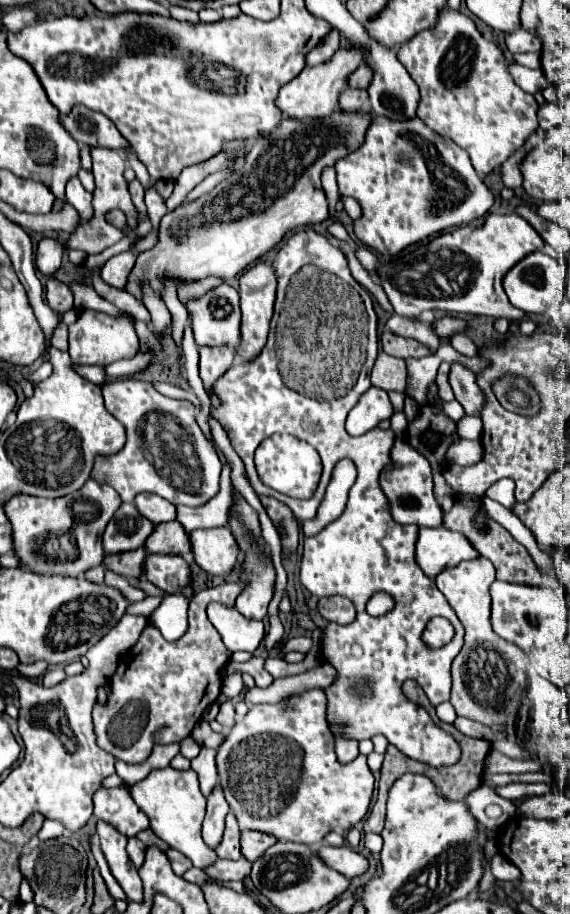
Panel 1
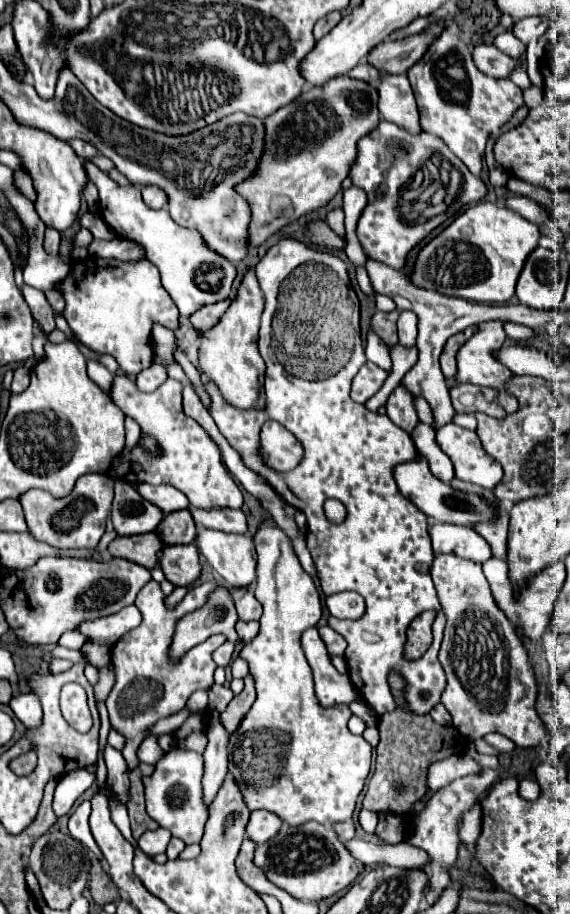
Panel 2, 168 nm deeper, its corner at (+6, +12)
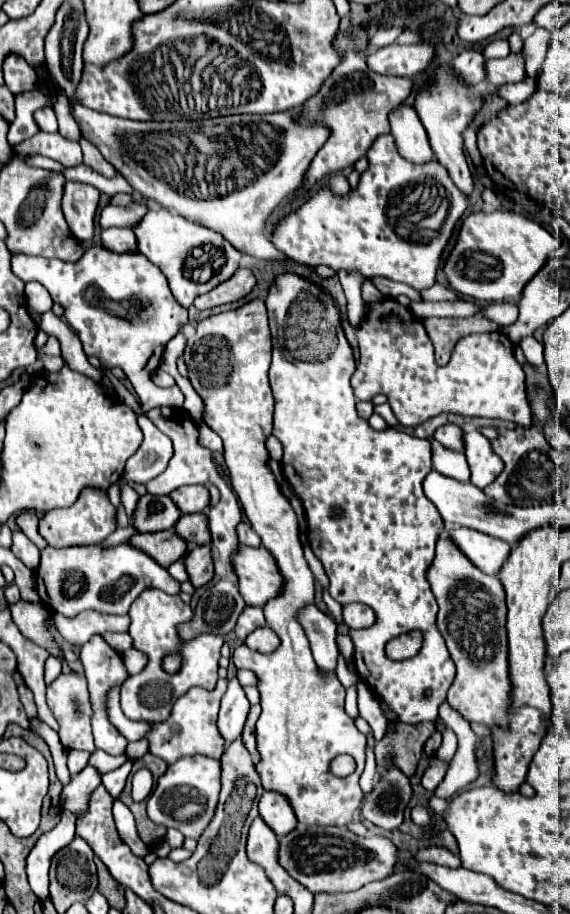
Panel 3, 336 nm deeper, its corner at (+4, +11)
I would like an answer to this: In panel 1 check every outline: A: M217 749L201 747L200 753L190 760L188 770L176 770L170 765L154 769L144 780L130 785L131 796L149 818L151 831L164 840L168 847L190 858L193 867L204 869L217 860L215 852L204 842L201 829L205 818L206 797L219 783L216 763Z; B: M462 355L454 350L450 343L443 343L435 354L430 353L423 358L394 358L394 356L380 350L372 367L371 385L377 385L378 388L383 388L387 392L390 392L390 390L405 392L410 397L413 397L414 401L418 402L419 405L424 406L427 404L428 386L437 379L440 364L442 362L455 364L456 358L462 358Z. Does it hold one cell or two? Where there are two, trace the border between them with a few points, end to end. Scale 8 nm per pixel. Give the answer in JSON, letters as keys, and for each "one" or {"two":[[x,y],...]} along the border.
{"A":{"two":[[190,767],[197,774],[200,791],[205,797]]},"B":{"two":[[407,359],[405,361],[407,376],[405,391]]}}

